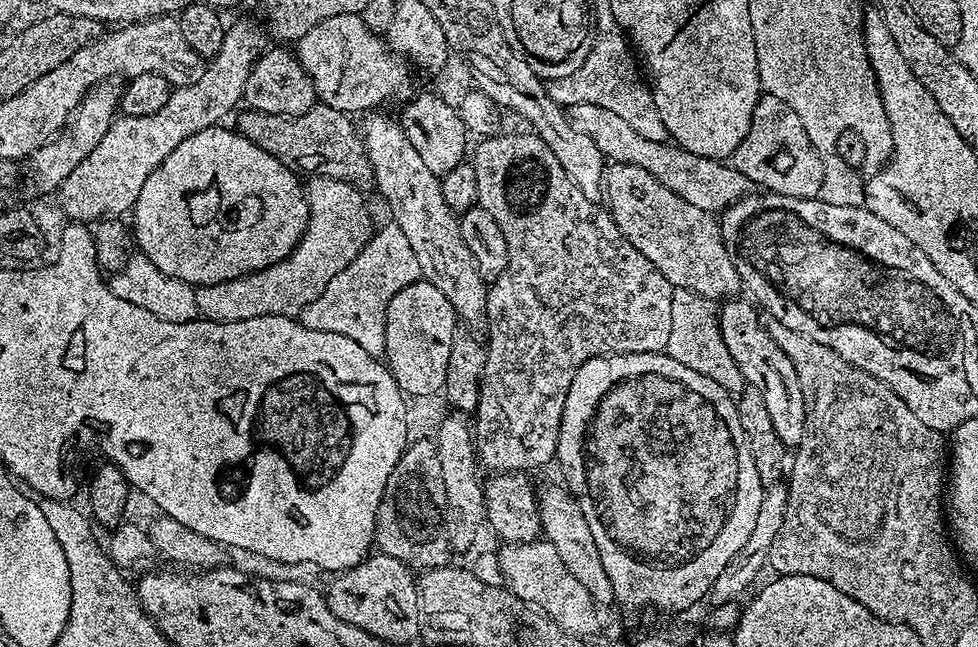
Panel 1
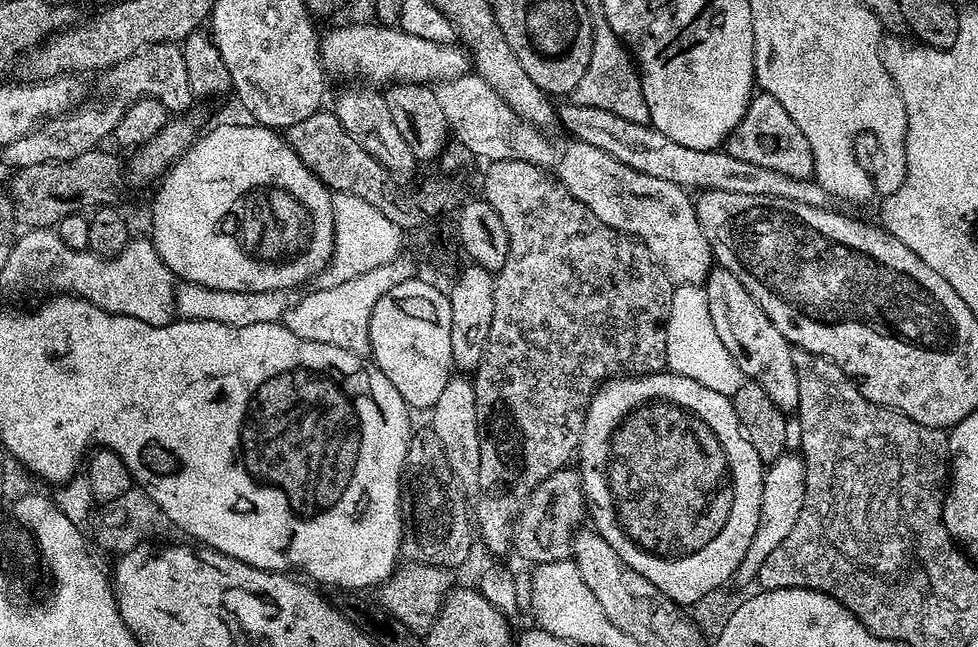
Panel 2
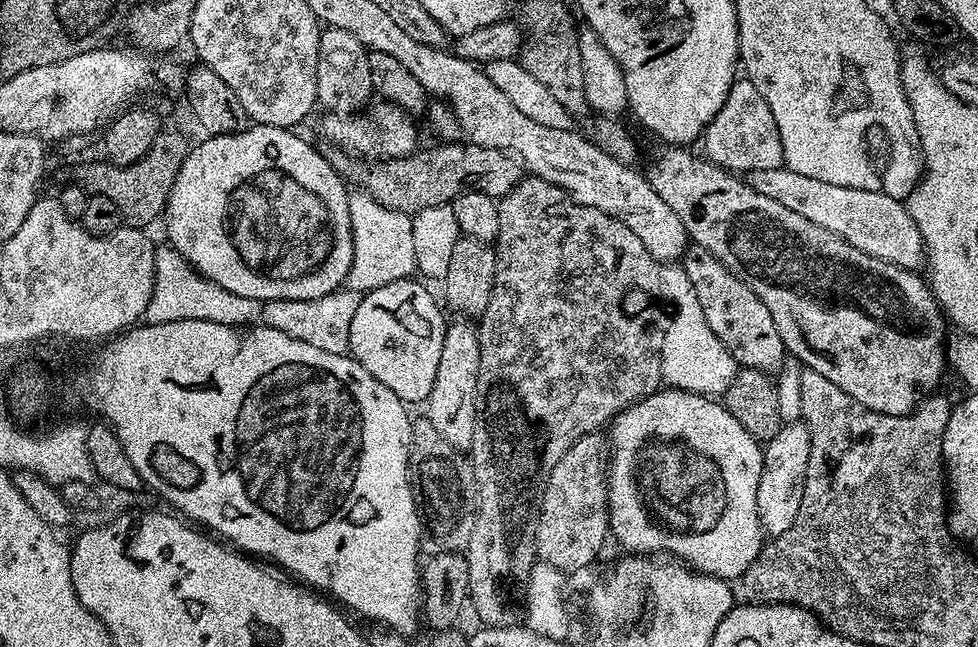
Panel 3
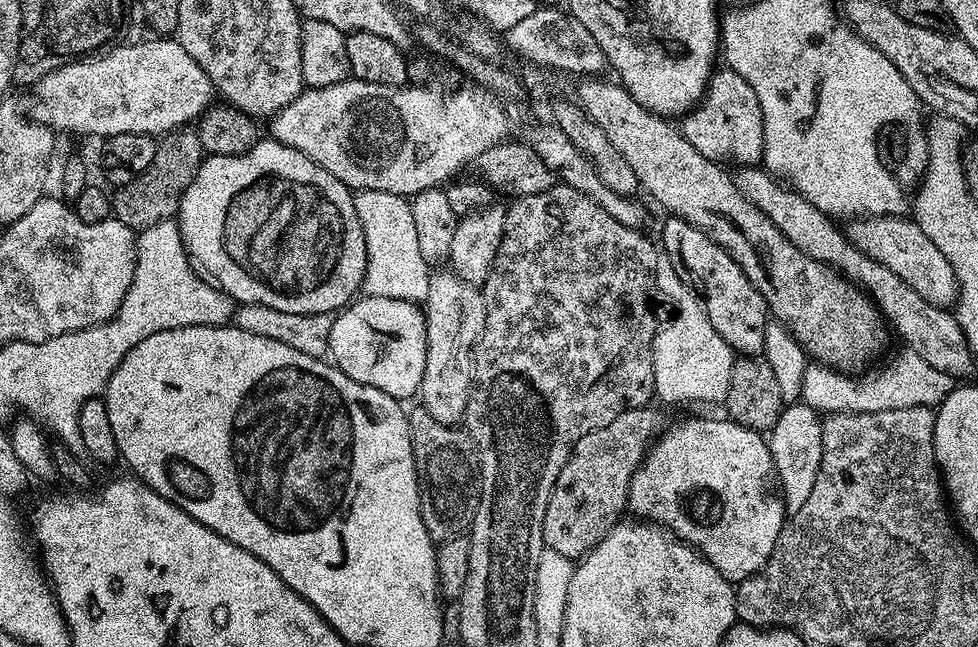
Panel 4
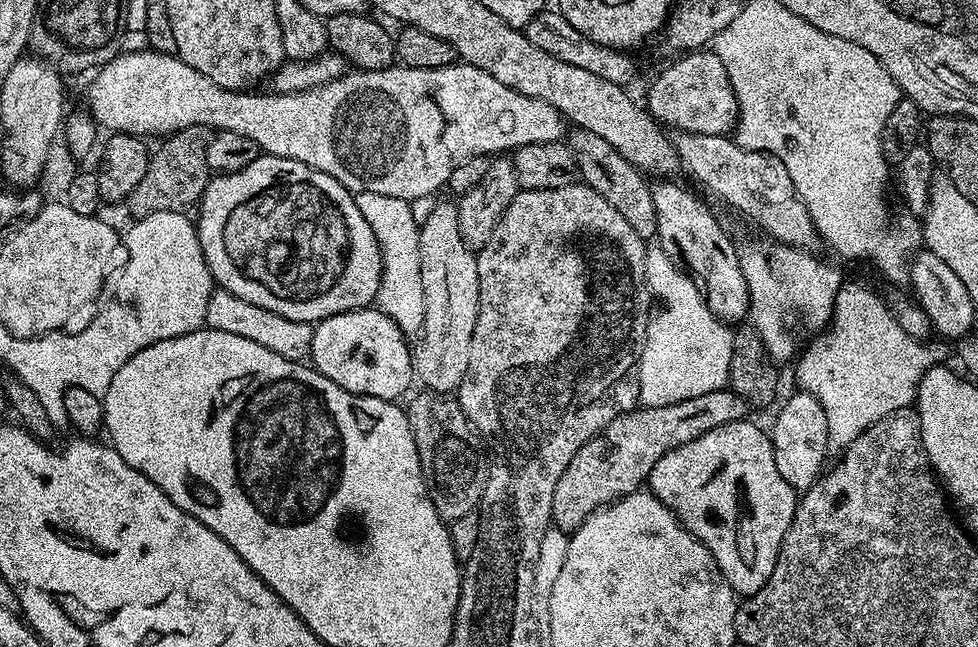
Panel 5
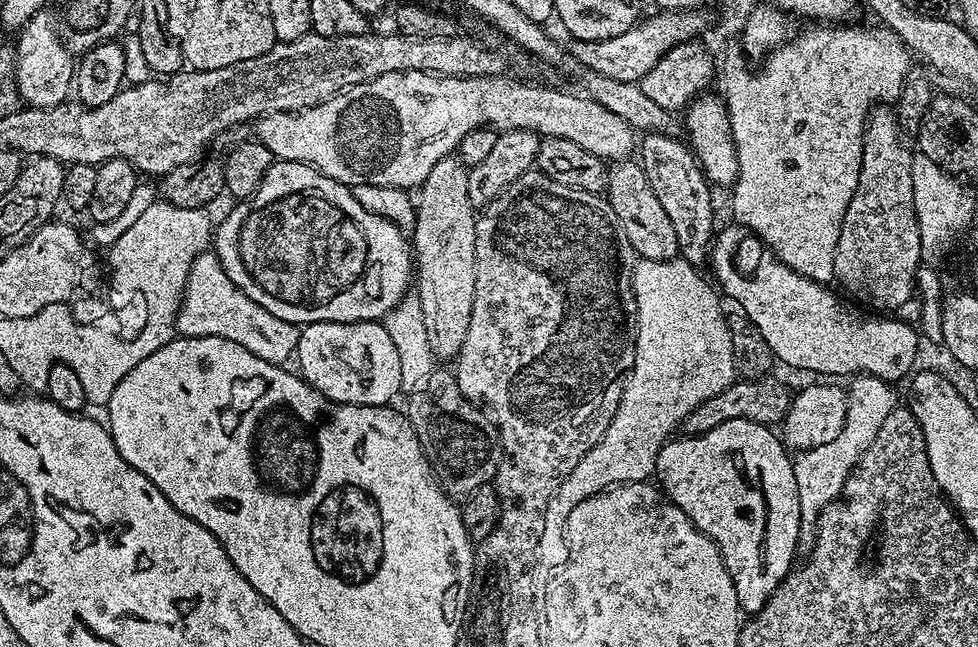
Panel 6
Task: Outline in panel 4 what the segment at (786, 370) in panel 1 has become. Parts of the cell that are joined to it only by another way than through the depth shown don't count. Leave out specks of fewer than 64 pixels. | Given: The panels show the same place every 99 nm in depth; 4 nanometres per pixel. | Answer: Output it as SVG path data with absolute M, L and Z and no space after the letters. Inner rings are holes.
M669 215L667 219L660 228L660 240L664 243L663 255L667 256L671 264L679 265L682 269L687 283L703 303L704 313L710 318L710 326L718 330L733 353L759 357L764 350L764 331L770 323L768 304L763 294L752 285L750 278L746 278L742 266L738 266L738 262L734 262L734 258L730 258L722 246L718 246L718 242L681 216Z

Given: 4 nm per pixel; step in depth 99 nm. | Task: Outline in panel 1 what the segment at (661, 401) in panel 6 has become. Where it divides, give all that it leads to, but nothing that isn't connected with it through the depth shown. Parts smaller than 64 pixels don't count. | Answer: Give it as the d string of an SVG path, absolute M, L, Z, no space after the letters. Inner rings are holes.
M677 288L672 293L670 342L666 352L682 362L682 366L690 366L690 370L698 370L698 374L718 382L730 394L739 394L746 387L742 370L738 370L734 358L730 358L730 350L726 350L726 342L722 342L717 305L690 290Z

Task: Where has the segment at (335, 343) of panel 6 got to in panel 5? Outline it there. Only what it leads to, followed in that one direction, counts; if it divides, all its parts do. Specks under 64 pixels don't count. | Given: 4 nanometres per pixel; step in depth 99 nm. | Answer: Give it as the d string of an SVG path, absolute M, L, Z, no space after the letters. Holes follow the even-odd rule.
M375 306L356 308L319 321L312 329L310 363L330 382L338 382L342 390L350 390L355 396L396 402L414 384L409 337Z

